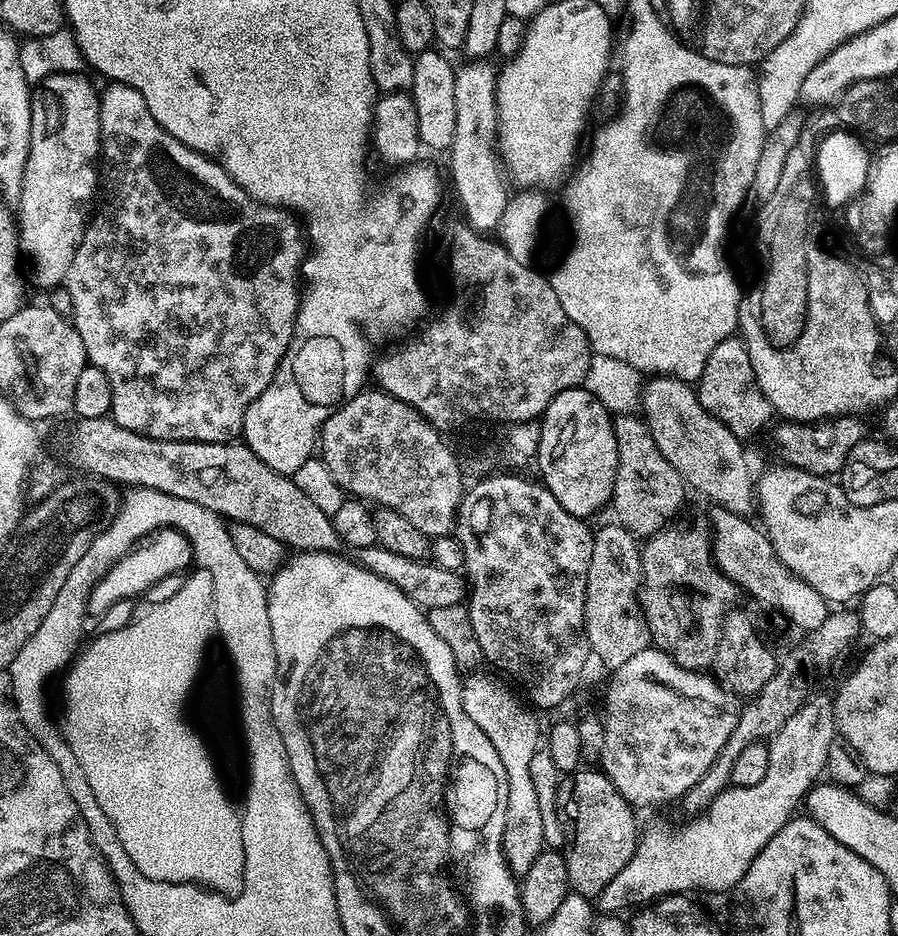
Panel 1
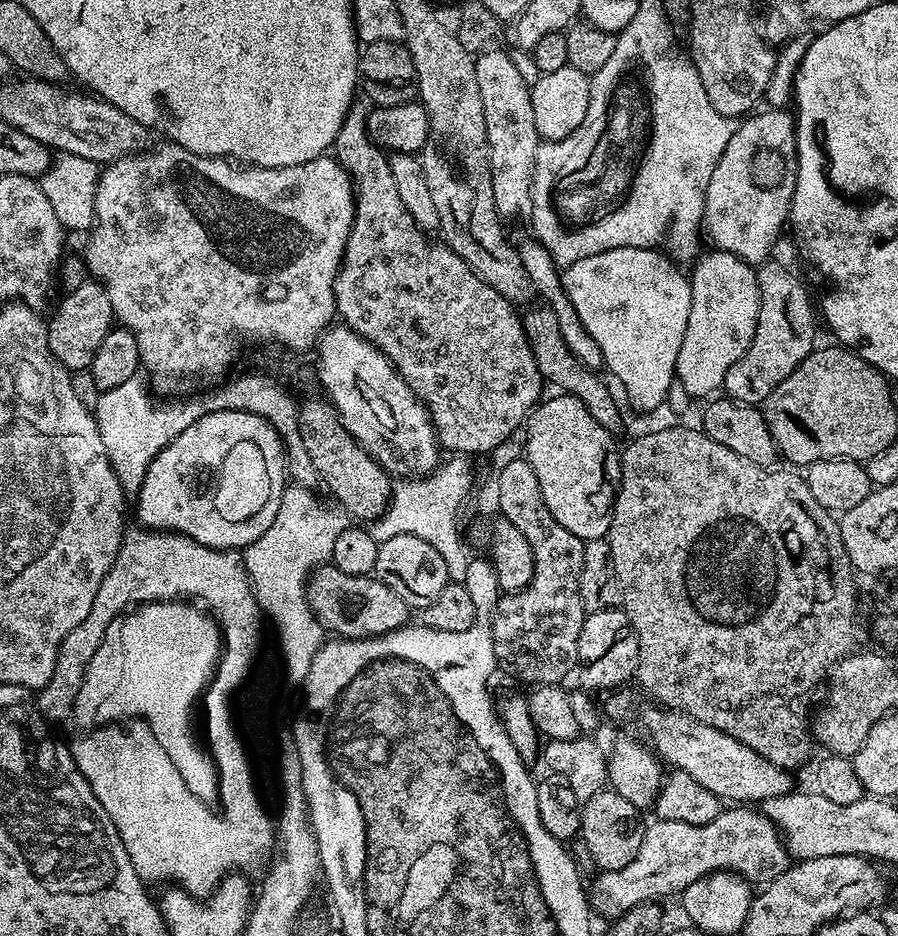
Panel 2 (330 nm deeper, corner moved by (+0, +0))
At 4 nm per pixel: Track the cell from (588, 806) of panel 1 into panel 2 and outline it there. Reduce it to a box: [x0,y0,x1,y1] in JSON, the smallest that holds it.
[579,790,645,872]

